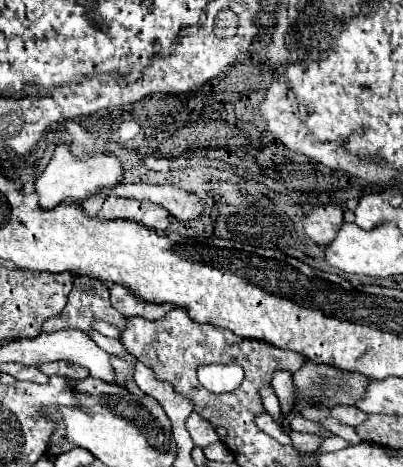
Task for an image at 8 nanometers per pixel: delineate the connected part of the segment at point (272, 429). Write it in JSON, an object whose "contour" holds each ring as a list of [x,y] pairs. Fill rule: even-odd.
{"contour":[[[269,413],[259,415],[259,417],[257,417],[257,425],[259,425],[259,429],[263,429],[265,433],[279,441],[282,445],[292,445],[289,435],[286,435],[281,430]]]}

